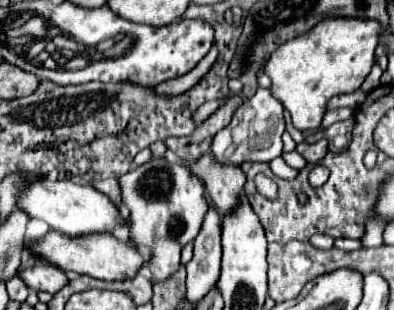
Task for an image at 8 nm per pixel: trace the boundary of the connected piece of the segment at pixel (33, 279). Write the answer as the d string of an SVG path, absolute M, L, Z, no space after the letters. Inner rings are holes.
M36 263L32 267L24 267L18 271L18 277L24 281L24 285L32 291L48 291L58 293L62 285L66 285L66 273L60 269L54 269L48 263Z

